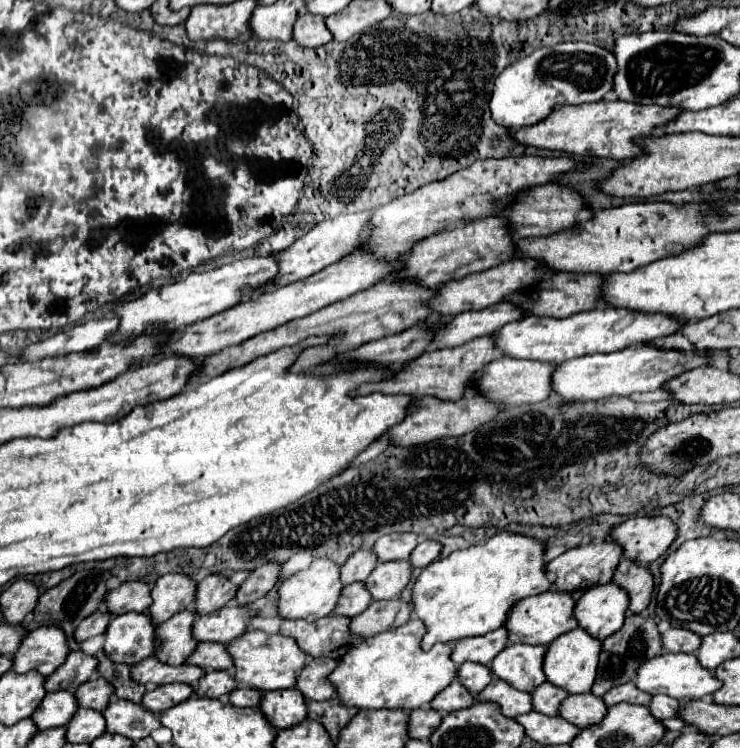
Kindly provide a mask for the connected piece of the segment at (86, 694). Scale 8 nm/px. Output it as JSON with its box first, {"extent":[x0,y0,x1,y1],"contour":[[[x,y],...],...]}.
{"extent":[75,675,115,711],"contour":[[[95,675],[87,683],[83,683],[77,689],[75,695],[77,695],[79,707],[89,707],[89,709],[95,709],[95,711],[105,711],[105,707],[109,705],[113,693],[115,693],[115,687],[107,679],[103,679],[101,675]]]}

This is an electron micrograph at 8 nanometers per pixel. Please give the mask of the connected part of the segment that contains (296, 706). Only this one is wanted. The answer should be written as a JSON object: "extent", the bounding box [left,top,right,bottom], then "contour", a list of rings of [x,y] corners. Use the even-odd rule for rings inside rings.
{"extent":[261,689,307,729],"contour":[[[299,689],[267,691],[263,695],[261,709],[277,729],[295,727],[307,719],[307,699]]]}

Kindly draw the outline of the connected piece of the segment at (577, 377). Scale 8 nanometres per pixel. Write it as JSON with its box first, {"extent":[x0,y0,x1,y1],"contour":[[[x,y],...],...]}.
{"extent":[553,347,711,403],"contour":[[[627,347],[615,353],[595,353],[577,357],[571,361],[565,361],[557,365],[557,371],[553,371],[553,391],[567,403],[577,401],[601,401],[607,397],[631,397],[633,393],[643,391],[655,391],[671,377],[693,369],[707,365],[711,357],[697,357],[697,355],[685,355],[677,351],[661,351],[655,347]]]}

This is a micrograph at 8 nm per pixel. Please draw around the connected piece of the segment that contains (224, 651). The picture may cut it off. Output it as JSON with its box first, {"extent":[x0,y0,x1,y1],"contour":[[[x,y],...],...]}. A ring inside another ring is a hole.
{"extent":[187,643,233,671],"contour":[[[199,643],[195,653],[187,659],[187,663],[197,663],[197,667],[205,669],[223,669],[233,671],[233,657],[229,655],[227,643]]]}

